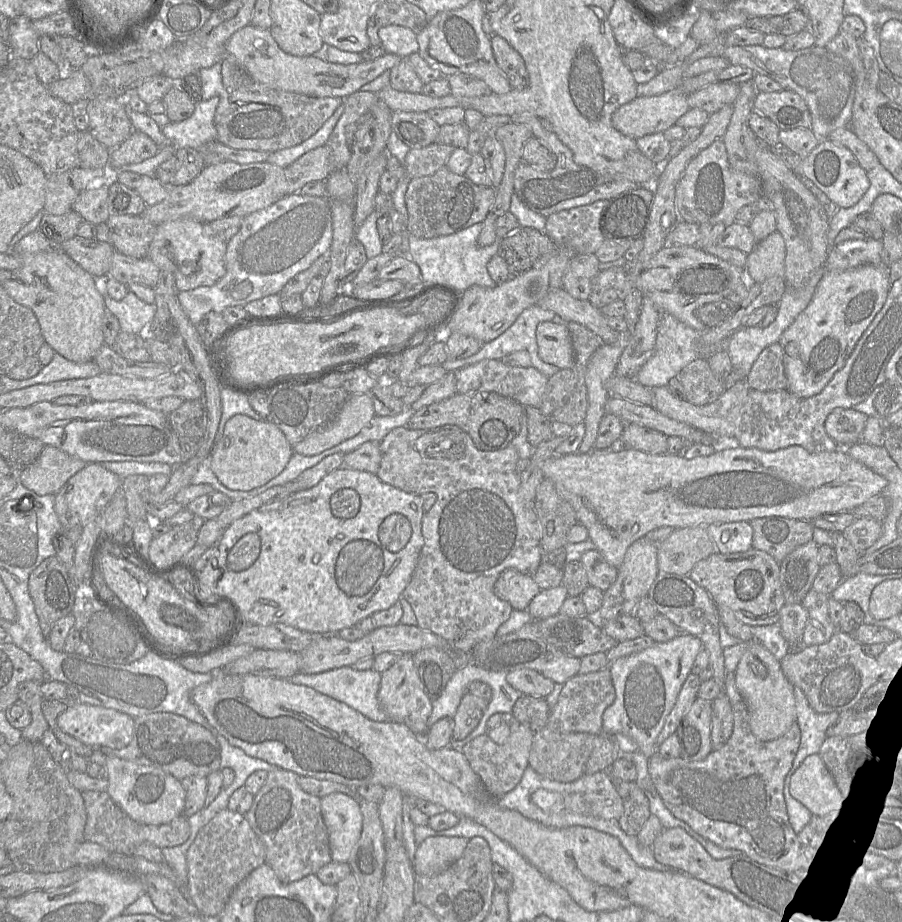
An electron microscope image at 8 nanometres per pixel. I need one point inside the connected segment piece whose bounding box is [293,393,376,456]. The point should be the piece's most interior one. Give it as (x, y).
(358, 410)

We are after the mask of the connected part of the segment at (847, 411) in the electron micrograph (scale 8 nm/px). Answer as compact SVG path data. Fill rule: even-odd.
M835 408L826 418L826 433L840 448L847 448L862 440L866 414L854 408Z

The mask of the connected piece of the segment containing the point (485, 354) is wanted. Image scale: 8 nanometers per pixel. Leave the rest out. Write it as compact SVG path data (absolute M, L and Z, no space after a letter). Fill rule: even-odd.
M538 305L532 306L530 308L525 309L516 319L516 321L500 336L498 336L497 338L490 342L483 343L482 347L478 350L478 352L462 359L447 359L442 364L442 366L447 372L456 372L457 370L465 366L477 363L484 359L502 359L503 357L513 352L525 350L529 353L531 357L532 367L536 368L539 372L544 374L546 377L550 378L560 369L557 366L545 363L544 361L541 360L541 358L538 355L538 344L536 339L536 329L538 324L546 321L552 321L555 324L559 325L566 324L565 320L562 319L559 315L555 314L553 311L543 309Z

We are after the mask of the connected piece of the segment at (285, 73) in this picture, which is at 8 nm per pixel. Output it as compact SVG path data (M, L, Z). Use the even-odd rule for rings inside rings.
M247 25L236 31L225 44L225 55L233 57L237 64L256 82L273 89L304 94L311 97L346 98L385 71L391 70L401 59L396 54L385 53L372 61L354 64L337 64L323 61L314 55L293 56L280 49L269 29Z

